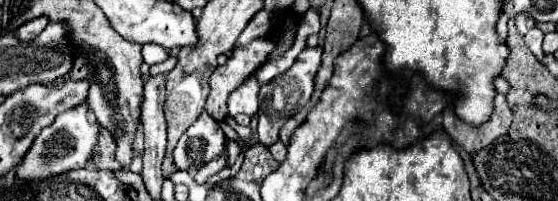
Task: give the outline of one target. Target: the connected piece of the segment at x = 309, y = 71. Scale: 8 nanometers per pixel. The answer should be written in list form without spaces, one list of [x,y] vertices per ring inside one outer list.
[[[304,48],[284,74],[276,76],[272,82],[262,86],[258,96],[260,98],[260,122],[258,122],[260,144],[272,146],[274,142],[278,142],[278,132],[284,126],[284,122],[308,104],[314,92],[314,80],[320,64],[322,64],[322,48]]]

